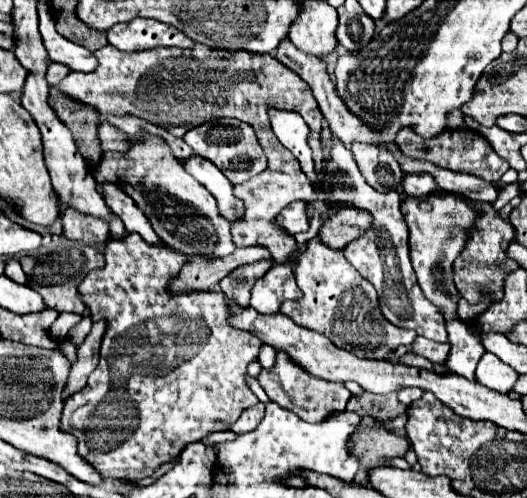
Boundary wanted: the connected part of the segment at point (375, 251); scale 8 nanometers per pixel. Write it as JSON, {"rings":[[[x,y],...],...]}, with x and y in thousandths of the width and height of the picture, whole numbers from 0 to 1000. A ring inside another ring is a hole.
{"rings":[[[670,343],[670,371],[632,376],[628,384],[609,380],[605,400],[636,404],[643,412],[670,412],[670,416],[700,420],[708,432],[723,432],[712,456],[696,472],[666,484],[655,496],[658,520],[666,520],[666,532],[674,532],[674,540],[715,580],[719,612],[734,645],[742,645],[746,653],[761,661],[784,661],[791,665],[791,673],[806,681],[822,681],[837,689],[848,685],[841,633],[833,633],[825,612],[806,600],[803,584],[795,580],[795,568],[787,564],[787,544],[780,536],[776,496],[772,496],[772,452],[757,424],[757,404],[761,404],[757,388],[753,384],[723,388],[708,380],[681,343]]]}

